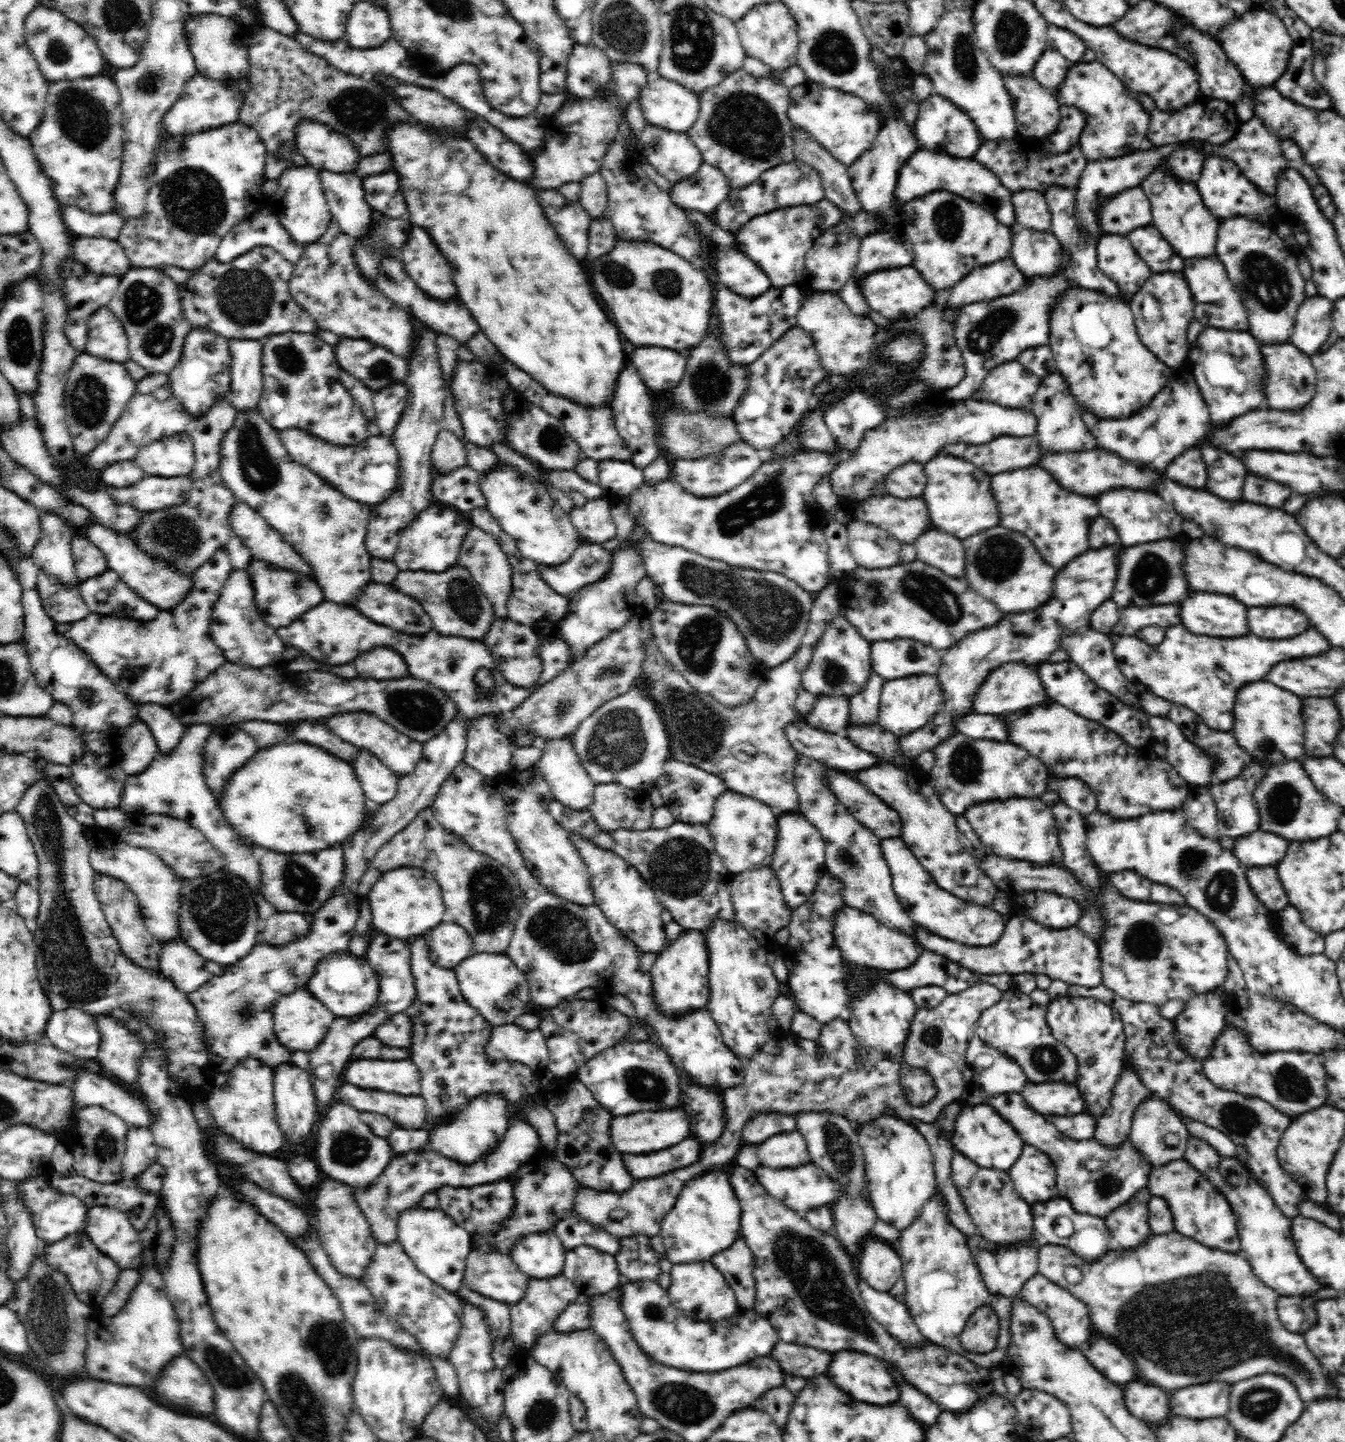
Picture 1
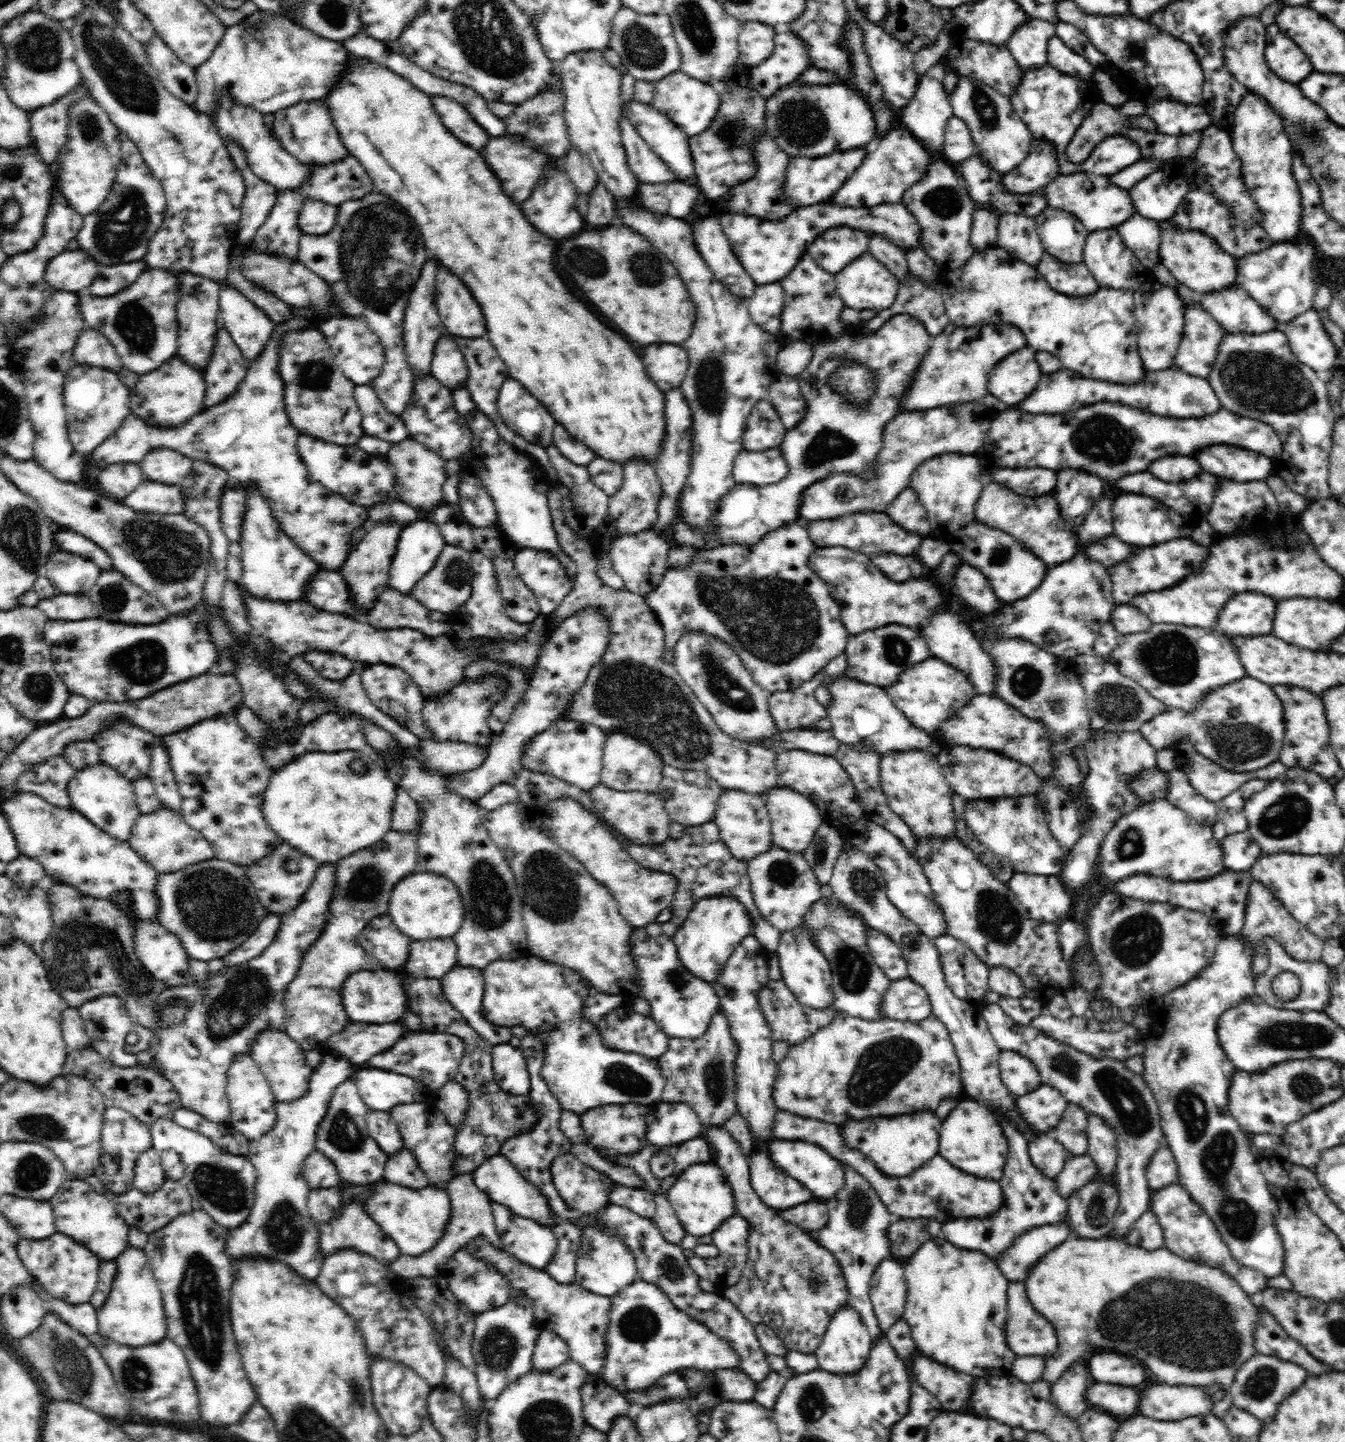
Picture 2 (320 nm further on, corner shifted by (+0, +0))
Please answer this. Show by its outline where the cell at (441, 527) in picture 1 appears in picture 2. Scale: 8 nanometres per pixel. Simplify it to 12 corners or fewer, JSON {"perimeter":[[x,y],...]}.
{"perimeter":[[403,527],[388,587],[410,594],[446,543],[440,527]]}

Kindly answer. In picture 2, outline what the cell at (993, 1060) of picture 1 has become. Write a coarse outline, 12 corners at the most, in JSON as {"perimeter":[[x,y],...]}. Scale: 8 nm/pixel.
{"perimeter":[[1014,1051],[999,1052],[1002,1083],[1016,1096],[1042,1085],[1036,1066]]}

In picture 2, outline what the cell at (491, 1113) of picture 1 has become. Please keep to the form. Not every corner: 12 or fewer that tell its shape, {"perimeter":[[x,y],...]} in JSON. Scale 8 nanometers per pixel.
{"perimeter":[[504,1155],[473,1173],[474,1184],[511,1214],[550,1227],[558,1220]]}

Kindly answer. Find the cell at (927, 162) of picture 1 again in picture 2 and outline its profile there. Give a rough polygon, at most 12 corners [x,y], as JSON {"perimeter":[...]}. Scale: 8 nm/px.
{"perimeter":[[908,129],[872,145],[822,203],[900,203],[930,152]]}

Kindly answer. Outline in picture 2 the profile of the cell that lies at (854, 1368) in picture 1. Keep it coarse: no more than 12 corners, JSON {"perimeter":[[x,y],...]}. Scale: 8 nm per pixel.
{"perimeter":[[848,1304],[840,1306],[815,1355],[834,1374],[860,1370],[871,1334]]}

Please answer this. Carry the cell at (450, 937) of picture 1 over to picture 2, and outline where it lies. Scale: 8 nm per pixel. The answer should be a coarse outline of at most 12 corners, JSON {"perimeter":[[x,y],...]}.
{"perimeter":[[453,938],[412,942],[401,970],[441,979],[457,967]]}

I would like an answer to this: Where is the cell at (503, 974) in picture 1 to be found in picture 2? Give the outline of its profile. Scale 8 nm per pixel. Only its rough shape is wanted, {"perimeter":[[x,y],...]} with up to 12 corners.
{"perimeter":[[457,966],[440,982],[446,1001],[492,1048],[511,1029],[483,1017],[482,971]]}

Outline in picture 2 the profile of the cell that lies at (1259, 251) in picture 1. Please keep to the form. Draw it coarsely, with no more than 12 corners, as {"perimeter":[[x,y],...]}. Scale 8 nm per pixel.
{"perimeter":[[1309,234],[1237,260],[1235,284],[1280,325],[1312,309]]}

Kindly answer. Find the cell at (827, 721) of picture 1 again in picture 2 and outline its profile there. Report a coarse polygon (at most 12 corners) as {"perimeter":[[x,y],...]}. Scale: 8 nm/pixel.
{"perimeter":[[782,731],[748,743],[774,751],[798,749],[833,756],[830,731]]}

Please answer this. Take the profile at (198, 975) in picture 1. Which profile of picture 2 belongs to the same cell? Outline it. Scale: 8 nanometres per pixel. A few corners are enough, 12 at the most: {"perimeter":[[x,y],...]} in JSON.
{"perimeter":[[136,920],[135,954],[156,980],[191,982],[176,934]]}

